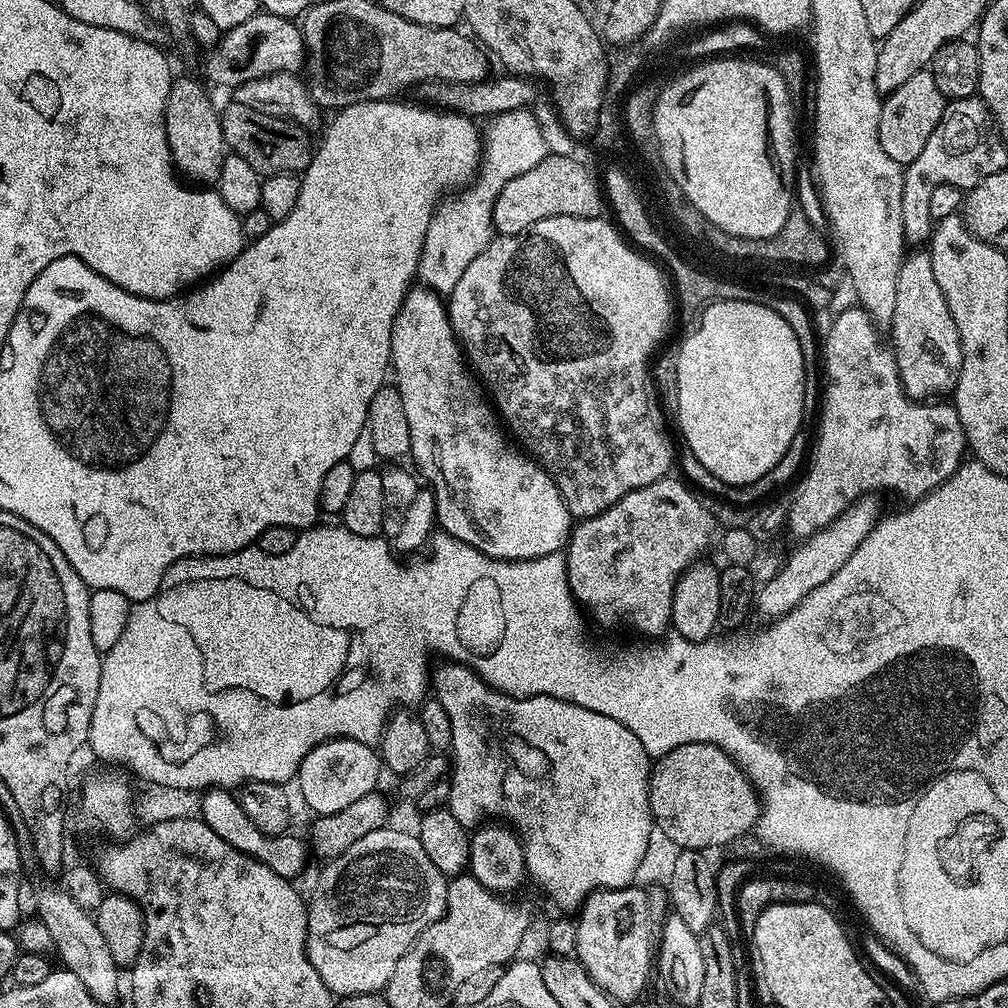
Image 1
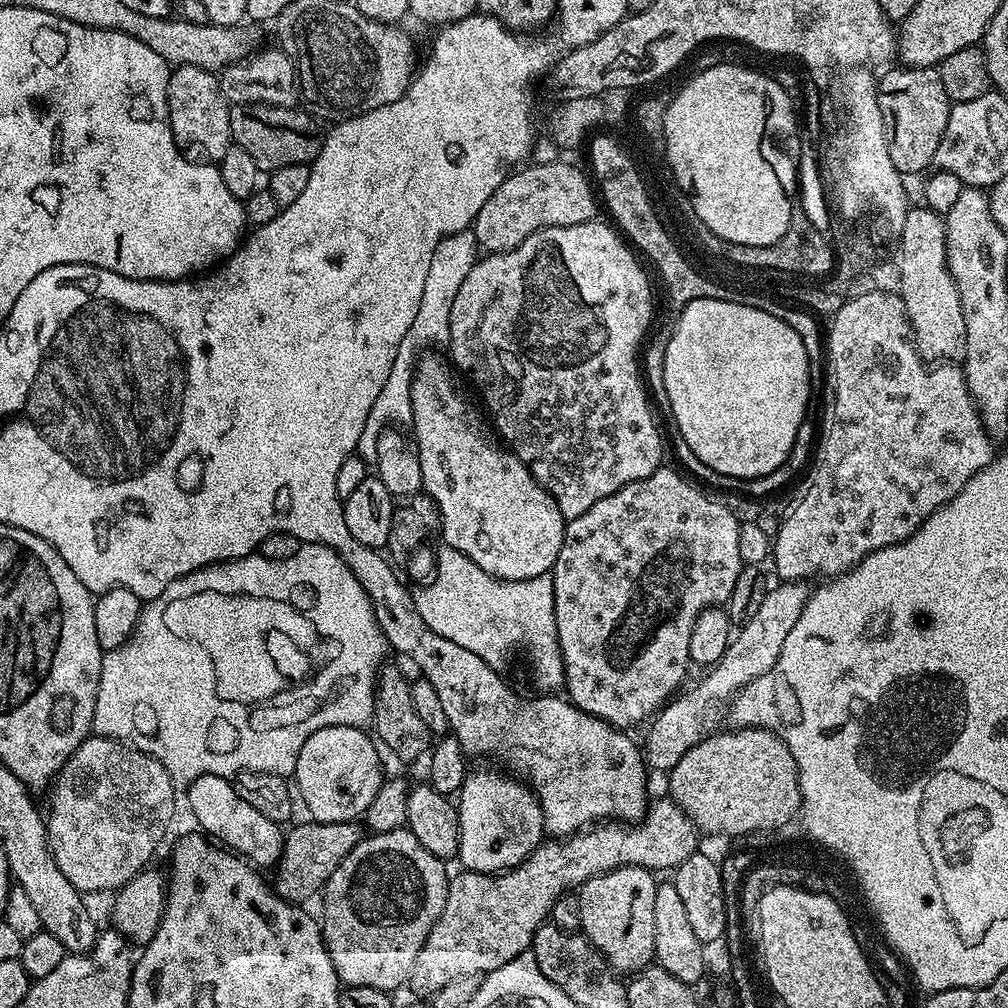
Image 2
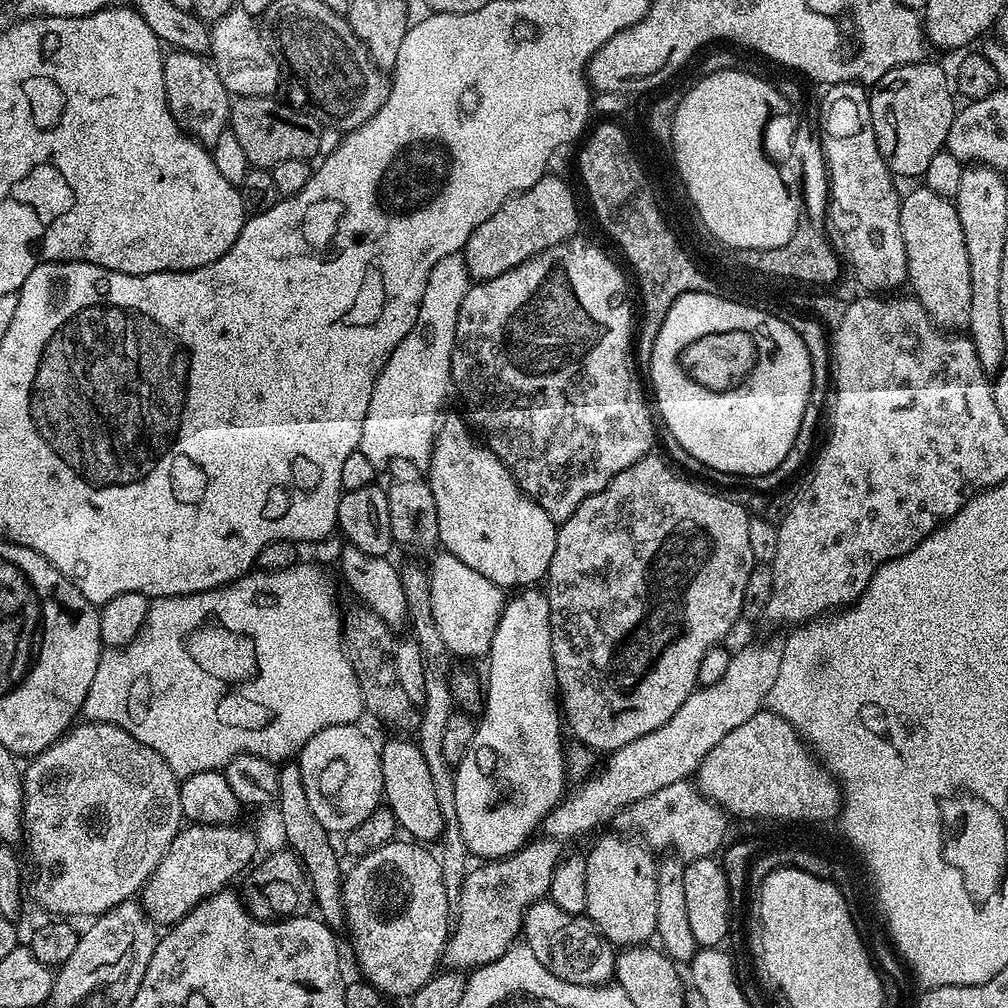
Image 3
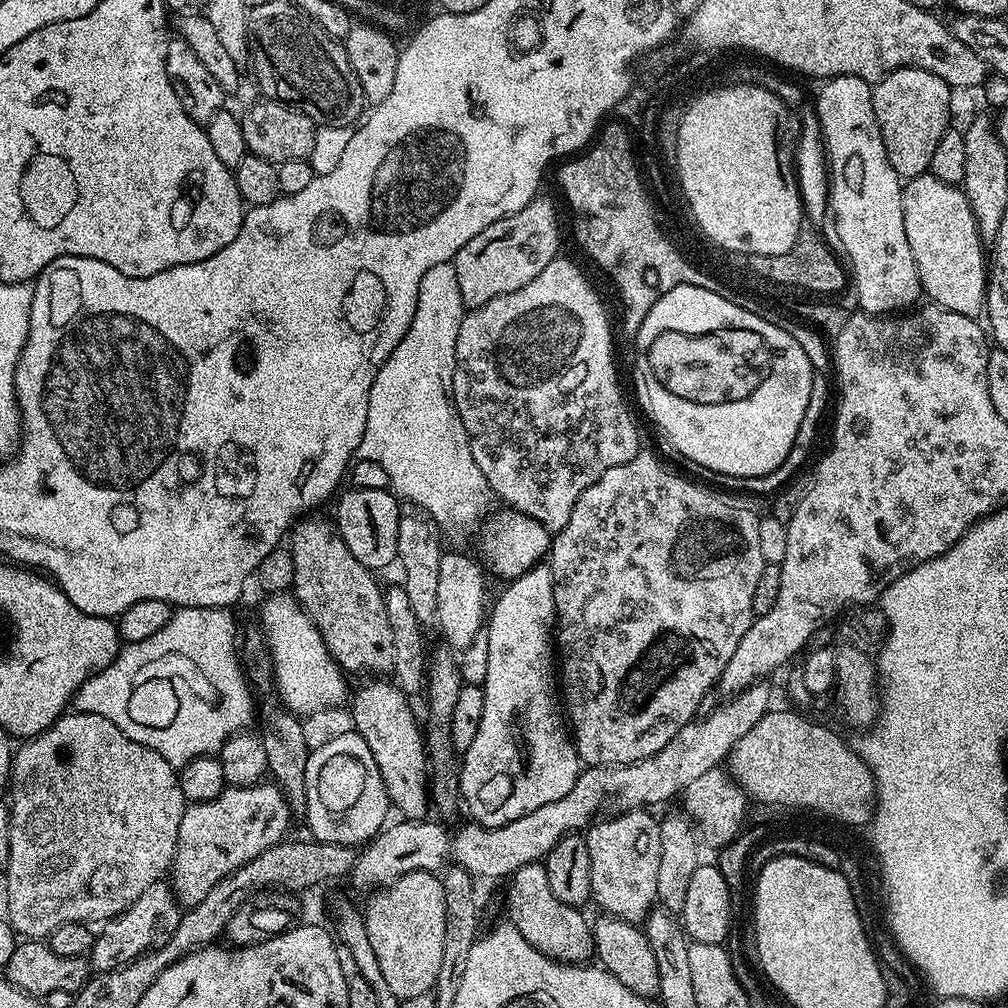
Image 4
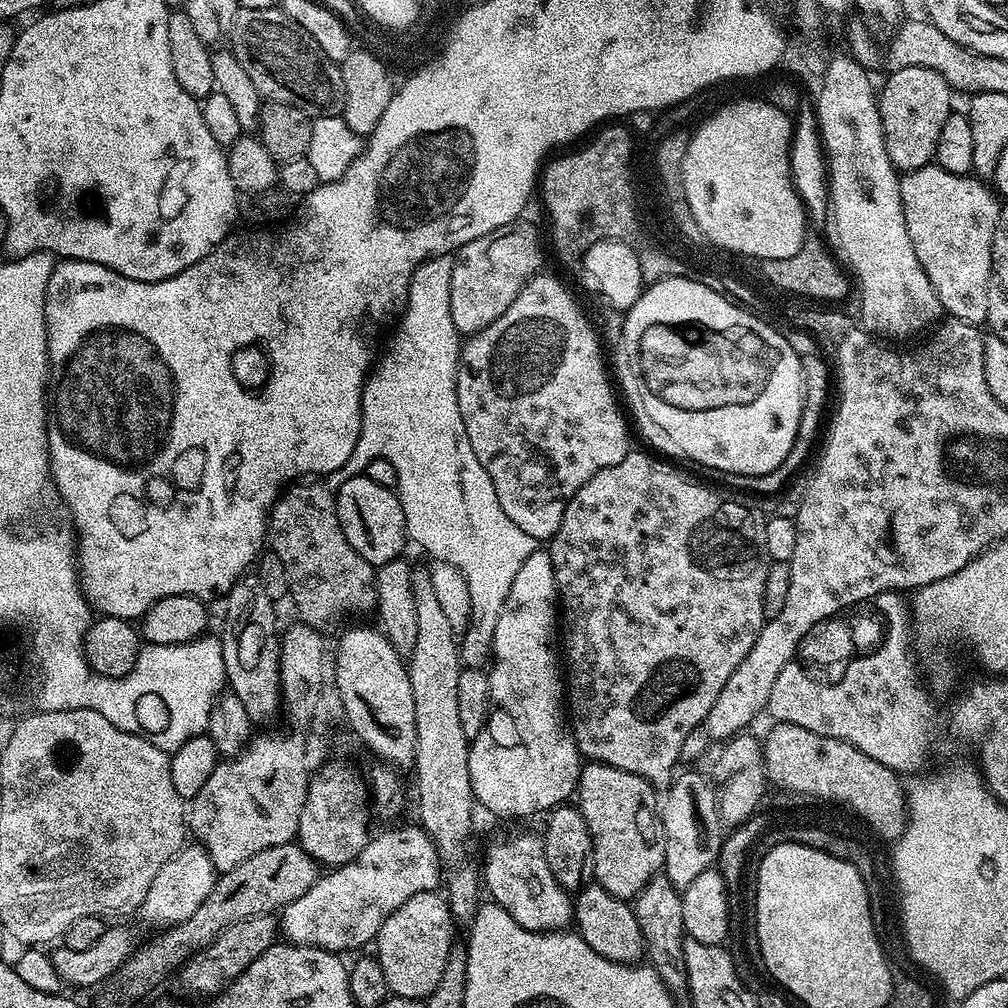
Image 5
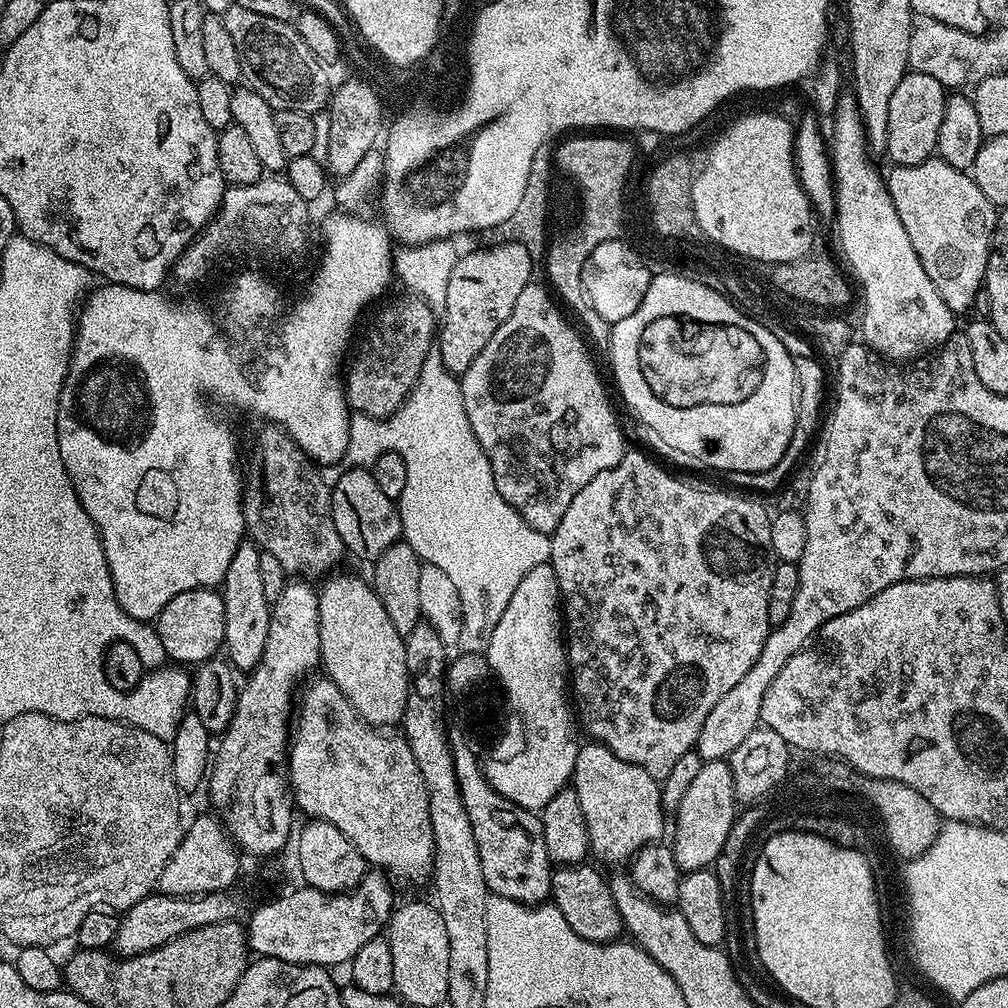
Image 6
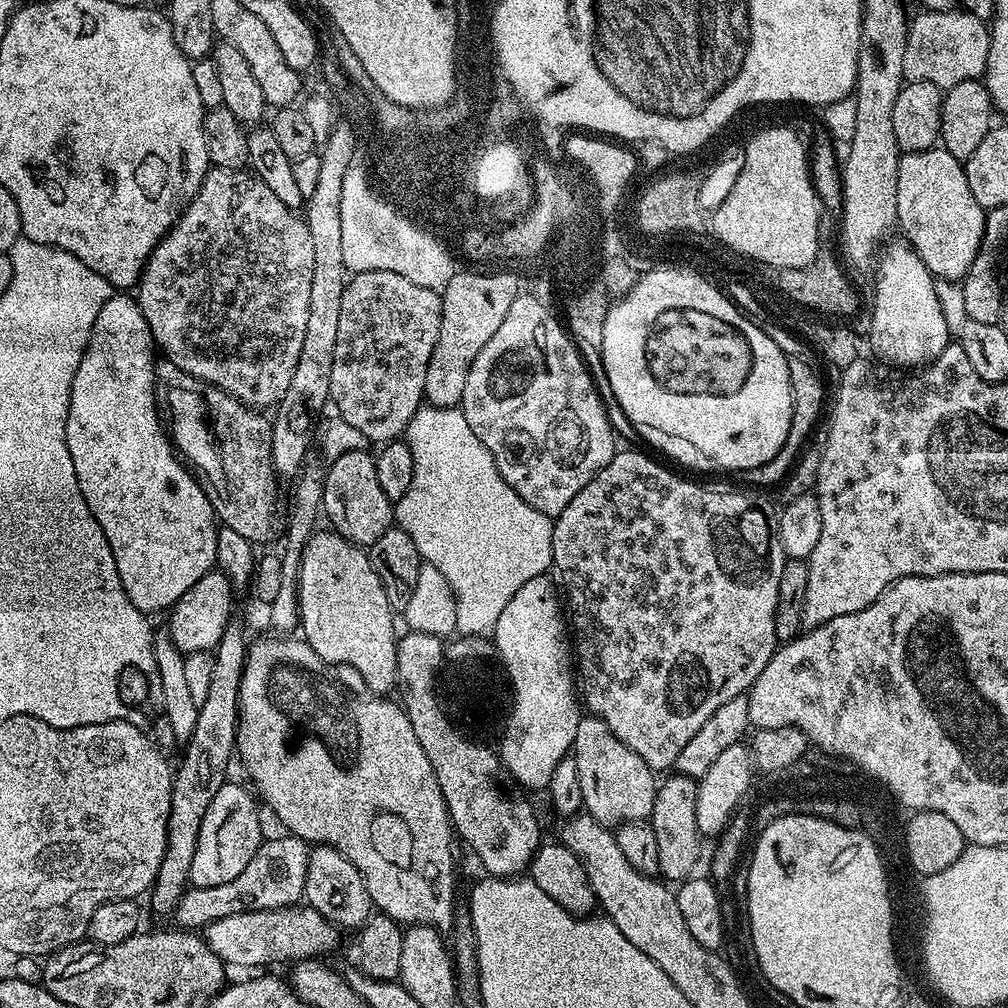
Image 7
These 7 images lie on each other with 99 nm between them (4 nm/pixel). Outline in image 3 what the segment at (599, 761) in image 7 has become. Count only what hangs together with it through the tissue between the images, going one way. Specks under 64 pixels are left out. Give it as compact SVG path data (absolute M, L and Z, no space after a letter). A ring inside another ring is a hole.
M624 834L616 835L620 836L602 837L589 852L586 852L584 912L609 944L644 946L656 935L658 922L656 865L658 860L653 849L645 846L639 839L629 838Z

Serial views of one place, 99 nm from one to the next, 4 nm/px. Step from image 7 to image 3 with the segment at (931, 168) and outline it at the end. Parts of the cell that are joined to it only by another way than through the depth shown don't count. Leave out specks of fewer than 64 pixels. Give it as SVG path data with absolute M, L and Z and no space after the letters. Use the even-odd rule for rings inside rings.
M917 186L909 196L905 195L900 201L900 233L906 250L906 266L908 267L907 283L912 284L911 295L919 300L920 305L928 311L932 323L944 330L964 330L970 322L970 258L966 258L966 238L962 230L962 222L958 222L958 210L955 203L949 197L934 194L934 190Z

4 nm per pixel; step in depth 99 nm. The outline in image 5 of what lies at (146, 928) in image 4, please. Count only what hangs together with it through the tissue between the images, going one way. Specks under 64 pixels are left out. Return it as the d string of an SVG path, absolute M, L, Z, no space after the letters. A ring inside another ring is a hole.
M192 842L180 849L158 870L158 878L150 882L150 890L146 890L146 898L142 902L138 916L148 924L153 924L156 930L172 928L176 924L184 924L201 906L213 890L218 873L210 854L199 843Z

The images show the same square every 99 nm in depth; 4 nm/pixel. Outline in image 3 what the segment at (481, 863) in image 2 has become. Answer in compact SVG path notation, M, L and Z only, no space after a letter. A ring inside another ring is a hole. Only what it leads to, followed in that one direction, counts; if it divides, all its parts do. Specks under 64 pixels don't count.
M528 588L525 592L520 592L516 597L509 599L507 603L505 603L504 609L502 610L502 614L500 615L500 621L498 622L498 626L494 630L494 638L490 642L490 646L488 647L486 653L486 661L488 660L488 684L486 680L486 691L482 696L482 709L484 708L484 717L478 720L476 724L476 732L473 735L473 740L470 742L469 749L466 750L466 754L463 755L460 764L455 765L454 775L456 777L456 781L454 782L454 806L458 810L458 826L462 830L462 838L466 842L466 846L468 847L469 853L473 857L479 858L481 861L486 860L501 860L504 856L510 856L513 852L516 852L518 849L523 848L525 844L529 843L537 835L538 829L543 825L545 818L548 816L549 810L551 808L555 808L557 804L560 803L561 800L564 799L566 795L566 787L564 788L564 780L566 781L566 743L564 744L564 740L560 737L560 724L562 728L562 708L558 703L558 689L556 686L556 671L554 670L554 658L552 657L552 627L550 626L550 602L548 601L547 595L543 591L540 592L536 588Z

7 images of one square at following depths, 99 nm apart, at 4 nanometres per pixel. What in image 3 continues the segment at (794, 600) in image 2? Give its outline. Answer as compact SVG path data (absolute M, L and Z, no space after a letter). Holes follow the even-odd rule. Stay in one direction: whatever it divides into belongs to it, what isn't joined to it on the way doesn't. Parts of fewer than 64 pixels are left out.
M777 642L752 644L741 652L733 651L726 674L722 674L714 686L697 687L686 702L674 710L674 718L670 718L666 726L658 726L658 730L652 730L634 742L626 742L626 746L605 759L608 761L601 772L593 771L581 783L585 783L581 788L573 792L571 789L555 808L551 808L542 825L543 835L567 842L606 823L608 816L610 820L634 802L654 794L654 790L662 790L662 786L670 786L670 782L689 779L704 761L705 754L714 750L730 730L742 726L746 718L765 707L770 686L774 686L778 678L778 666L782 666L783 649L783 643Z

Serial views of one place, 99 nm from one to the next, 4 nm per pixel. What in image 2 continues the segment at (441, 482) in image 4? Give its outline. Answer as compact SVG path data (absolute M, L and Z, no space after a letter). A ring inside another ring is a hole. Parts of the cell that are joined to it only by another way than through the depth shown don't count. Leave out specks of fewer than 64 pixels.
M475 231L459 232L453 236L446 236L442 242L438 242L438 250L434 250L430 258L430 270L426 274L426 286L422 289L422 306L418 306L418 318L414 318L414 326L410 326L406 338L402 338L402 346L398 346L394 366L390 366L390 374L386 377L386 386L382 386L382 394L374 398L374 406L362 430L361 449L371 449L376 437L389 425L404 426L411 421L412 373L417 359L425 350L435 349L432 348L435 344L447 345L450 334L450 310L454 306L454 298L462 287L466 274L470 274L470 270L476 265L477 259L478 245Z

